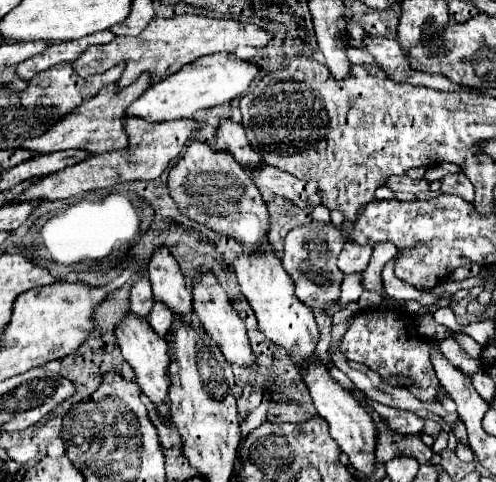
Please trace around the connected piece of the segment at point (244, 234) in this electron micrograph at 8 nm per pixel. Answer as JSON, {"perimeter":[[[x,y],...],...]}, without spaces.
{"perimeter":[[[193,140],[179,162],[171,168],[167,188],[179,212],[187,218],[219,234],[235,238],[249,252],[263,246],[269,224],[265,200],[261,198],[261,192],[249,172],[229,152],[215,152],[209,144]]]}

